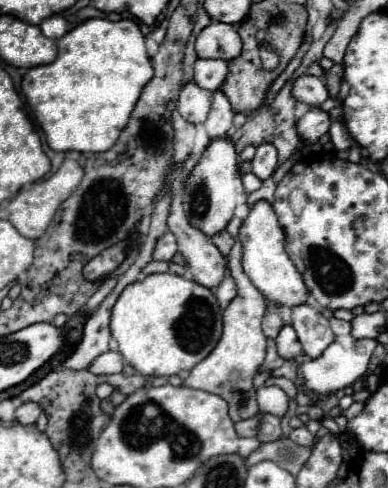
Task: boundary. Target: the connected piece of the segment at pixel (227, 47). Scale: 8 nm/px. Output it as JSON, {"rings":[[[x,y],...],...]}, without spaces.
{"rings":[[[212,20],[196,40],[196,52],[200,58],[232,60],[242,50],[240,36],[232,24]]]}

